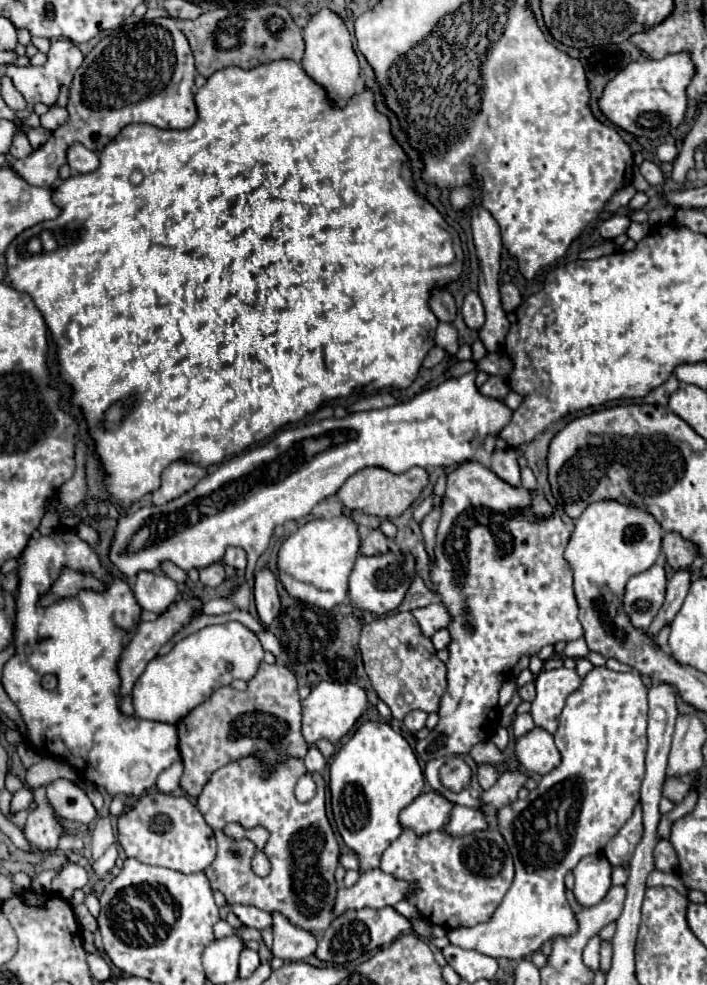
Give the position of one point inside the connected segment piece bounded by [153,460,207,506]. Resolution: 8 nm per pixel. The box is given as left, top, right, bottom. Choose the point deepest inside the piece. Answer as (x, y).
(179, 477)

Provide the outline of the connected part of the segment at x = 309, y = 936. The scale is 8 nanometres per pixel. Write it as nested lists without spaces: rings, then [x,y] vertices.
[[[271,912],[273,916],[273,956],[285,962],[303,962],[317,948],[317,938],[313,932],[291,924],[281,912]]]

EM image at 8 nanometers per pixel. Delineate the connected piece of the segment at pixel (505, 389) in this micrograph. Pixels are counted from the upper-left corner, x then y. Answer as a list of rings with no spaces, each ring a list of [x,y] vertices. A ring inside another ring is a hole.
[[[491,375],[487,382],[479,388],[479,391],[485,396],[502,398],[511,391],[511,388],[504,378]]]

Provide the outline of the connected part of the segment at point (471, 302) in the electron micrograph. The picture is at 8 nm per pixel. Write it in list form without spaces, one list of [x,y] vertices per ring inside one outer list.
[[[471,292],[465,296],[461,312],[463,312],[463,320],[465,320],[467,328],[471,328],[471,330],[477,330],[485,322],[485,310],[483,310],[483,304],[481,304],[477,292]]]

